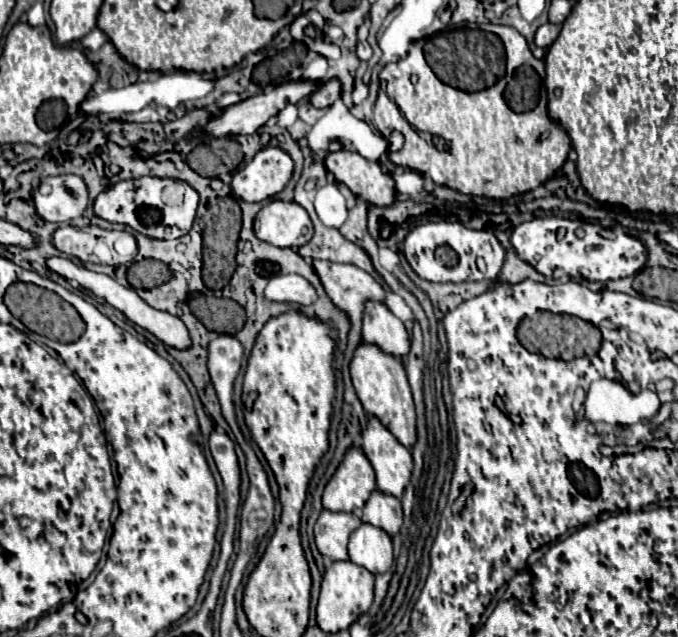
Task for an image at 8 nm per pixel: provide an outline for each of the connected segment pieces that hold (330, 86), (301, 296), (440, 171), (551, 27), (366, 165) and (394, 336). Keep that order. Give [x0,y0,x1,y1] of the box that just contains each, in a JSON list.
[[311,78,341,108],[265,274,317,304],[373,22,571,200],[535,22,559,50],[325,150,395,206],[363,302,411,358]]

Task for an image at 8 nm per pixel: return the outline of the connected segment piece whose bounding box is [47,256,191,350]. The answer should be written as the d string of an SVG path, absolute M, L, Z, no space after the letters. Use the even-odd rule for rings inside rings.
M61 256L49 258L49 260L47 260L47 266L49 266L49 270L53 270L53 272L61 274L63 278L67 278L69 282L75 280L79 286L91 290L95 296L105 298L113 308L117 308L119 312L123 312L123 314L125 314L131 322L135 322L137 326L149 330L149 332L151 332L155 338L159 338L161 342L173 346L173 348L179 348L179 350L191 346L191 338L189 338L189 332L187 332L185 324L183 324L177 316L171 316L169 312L161 312L161 310L151 308L145 300L141 300L141 298L137 296L137 292L135 292L133 288L125 288L125 286L121 286L119 282L115 282L113 278L109 278L107 274L97 274L97 272L91 272L91 270L87 270L87 268L75 266L70 259Z

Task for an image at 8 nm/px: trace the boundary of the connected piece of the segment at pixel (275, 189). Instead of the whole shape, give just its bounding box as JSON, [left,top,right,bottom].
[231,148,293,202]

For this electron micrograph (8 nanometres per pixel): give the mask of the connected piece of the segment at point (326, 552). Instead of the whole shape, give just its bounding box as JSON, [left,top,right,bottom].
[315,510,361,562]

